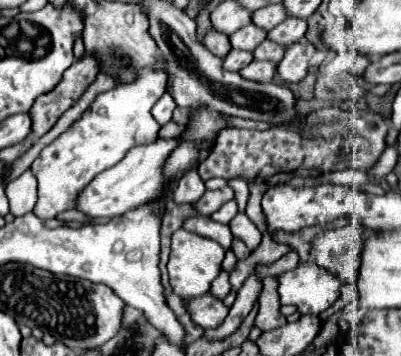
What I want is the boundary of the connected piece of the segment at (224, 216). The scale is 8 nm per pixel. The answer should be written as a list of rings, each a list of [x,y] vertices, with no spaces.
[[[232,199],[232,201],[224,203],[224,205],[222,205],[216,213],[212,213],[210,217],[216,219],[216,221],[220,221],[220,223],[228,223],[236,213],[238,213],[238,205],[236,205],[236,201]]]

